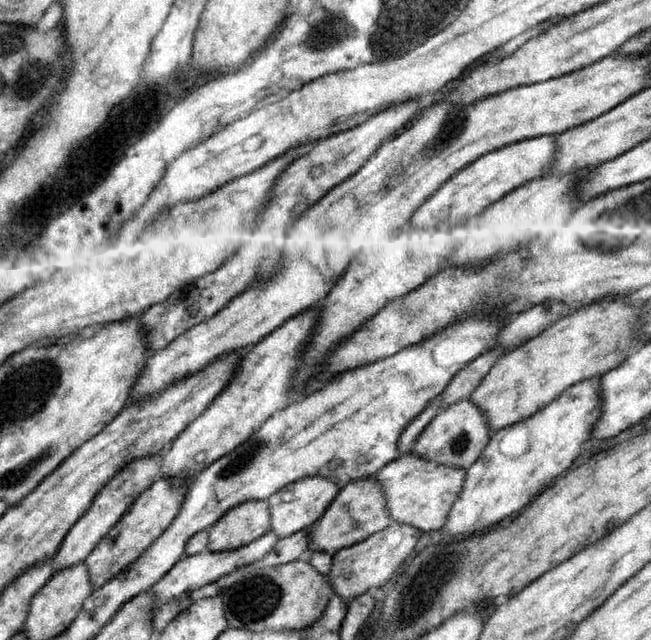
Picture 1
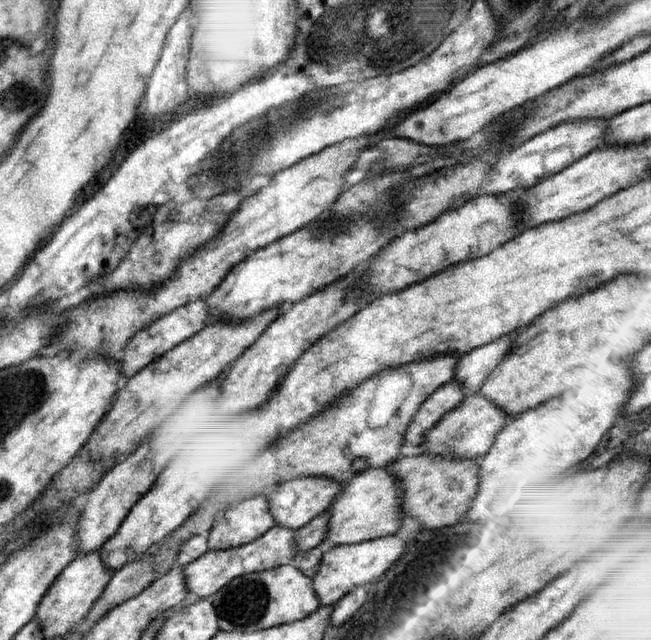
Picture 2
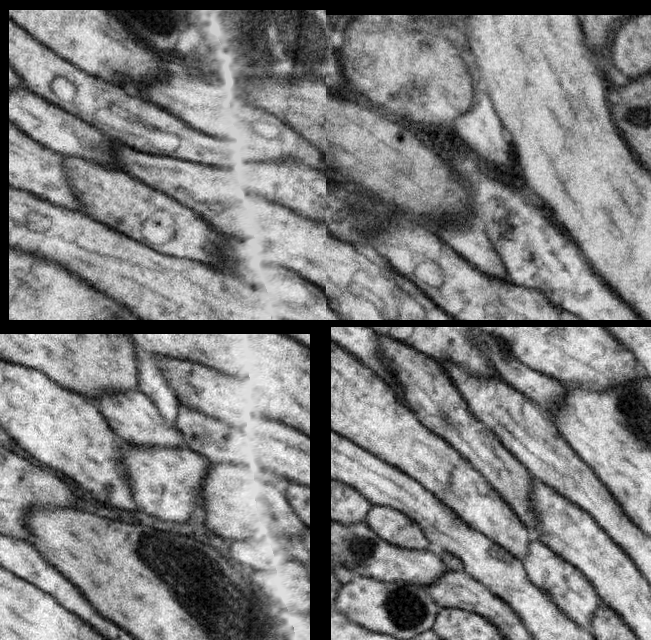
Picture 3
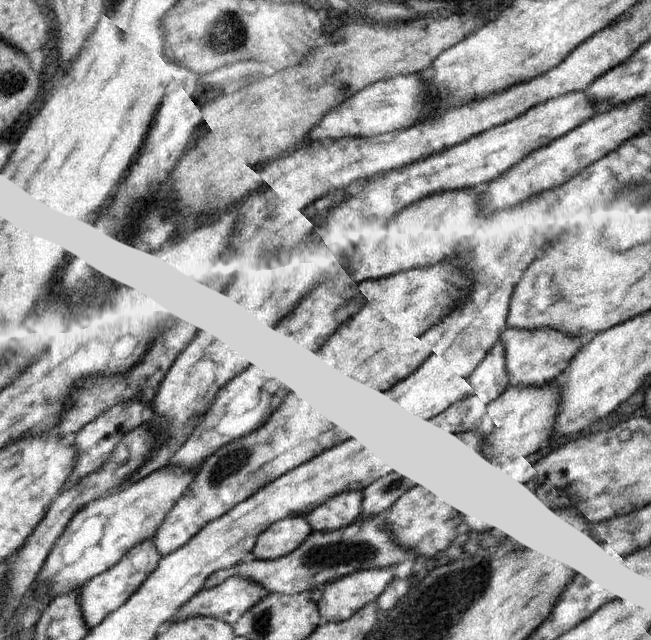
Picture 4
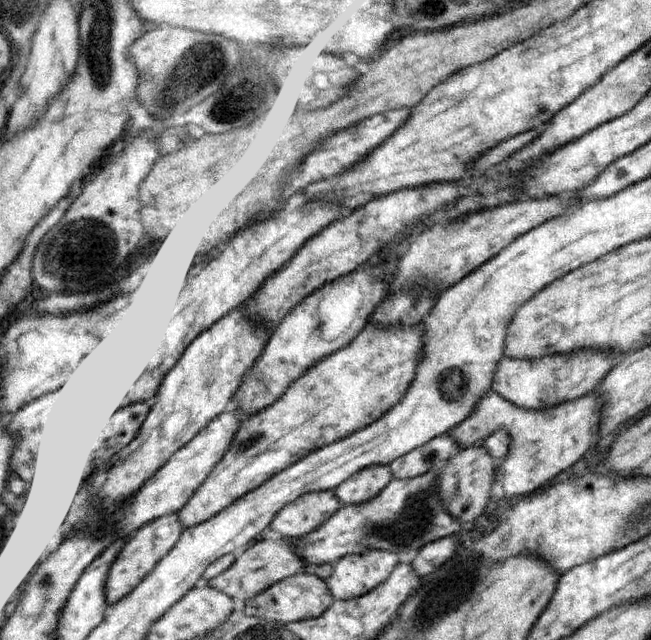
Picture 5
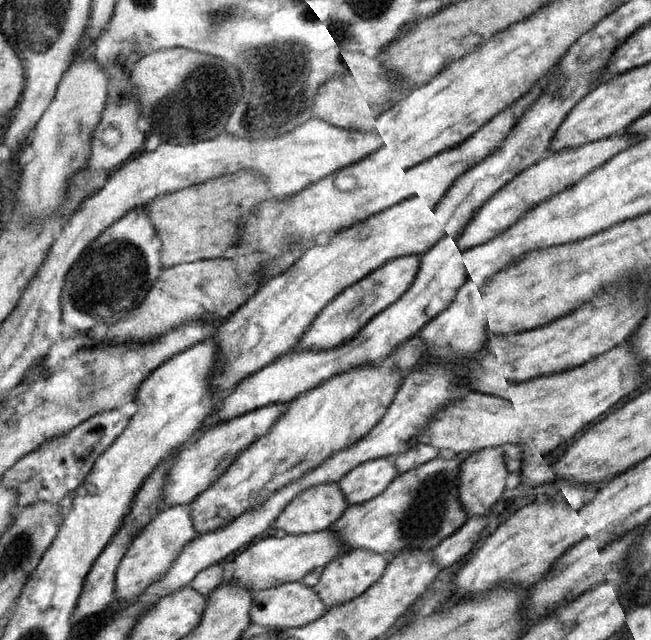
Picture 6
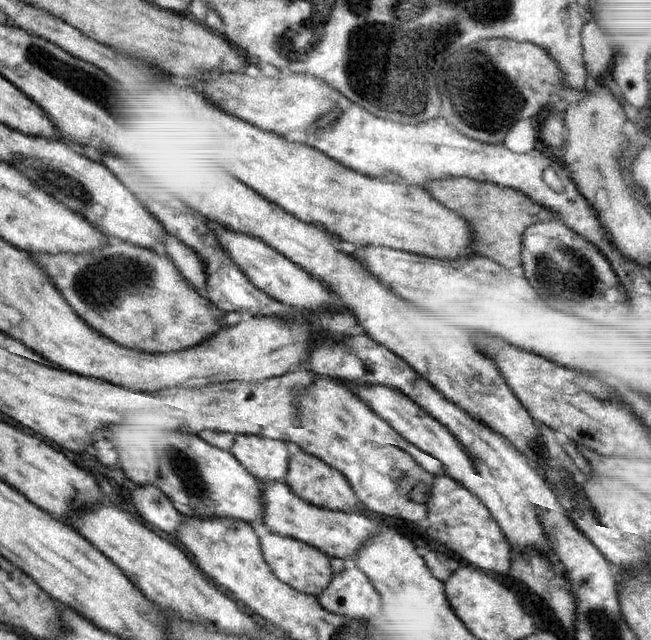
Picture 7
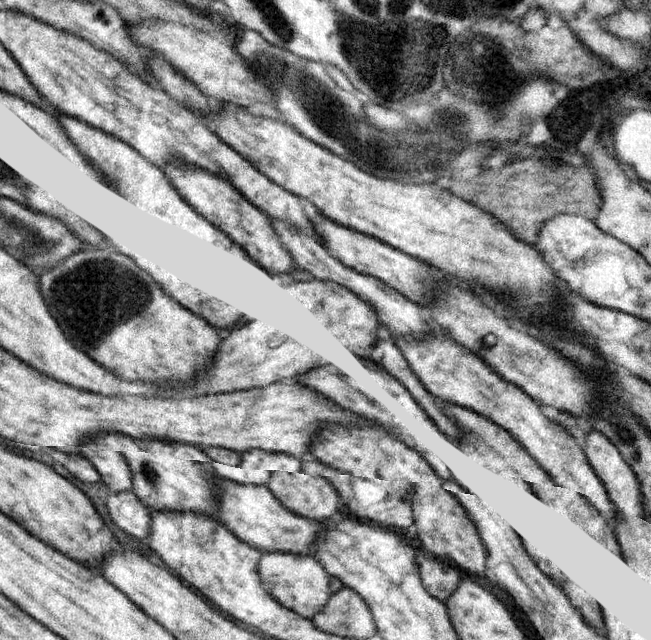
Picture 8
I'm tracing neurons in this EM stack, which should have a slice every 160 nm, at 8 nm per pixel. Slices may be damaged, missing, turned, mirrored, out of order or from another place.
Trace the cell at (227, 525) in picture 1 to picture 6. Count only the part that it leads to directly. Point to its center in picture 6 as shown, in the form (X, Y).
(317, 509)

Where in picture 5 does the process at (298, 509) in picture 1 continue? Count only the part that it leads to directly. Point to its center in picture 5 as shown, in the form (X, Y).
(366, 485)

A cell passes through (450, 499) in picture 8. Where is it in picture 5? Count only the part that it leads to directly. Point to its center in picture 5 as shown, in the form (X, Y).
(152, 542)

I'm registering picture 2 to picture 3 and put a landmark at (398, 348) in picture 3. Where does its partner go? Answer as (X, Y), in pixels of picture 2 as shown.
(255, 341)

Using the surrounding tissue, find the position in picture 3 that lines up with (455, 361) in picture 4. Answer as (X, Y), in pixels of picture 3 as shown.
(192, 401)

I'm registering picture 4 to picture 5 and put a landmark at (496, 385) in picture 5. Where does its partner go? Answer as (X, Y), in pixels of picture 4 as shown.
(498, 345)

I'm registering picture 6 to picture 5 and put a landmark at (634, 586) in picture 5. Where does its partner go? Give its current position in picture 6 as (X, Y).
(616, 567)

